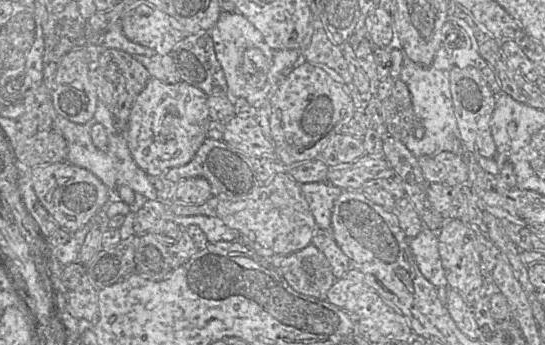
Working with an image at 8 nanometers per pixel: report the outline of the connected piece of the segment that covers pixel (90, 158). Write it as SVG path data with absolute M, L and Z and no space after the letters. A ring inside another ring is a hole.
M100 101L97 104L93 118L85 124L73 123L60 116L52 105L51 119L53 128L58 130L64 137L68 152L66 160L68 163L84 168L94 174L107 188L112 191L120 185L128 186L135 193L143 195L147 200L158 200L170 204L173 200L173 187L164 188L160 191L152 183L152 178L148 176L135 163L130 154L124 135L118 133L114 126L113 117L107 107ZM94 124L101 124L107 136L107 148L104 150L97 149L92 143L90 130Z

